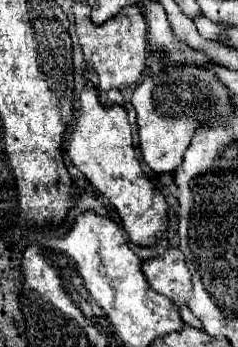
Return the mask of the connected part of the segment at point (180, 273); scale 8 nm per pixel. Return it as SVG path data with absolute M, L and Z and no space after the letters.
M168 248L162 258L144 262L142 270L152 290L170 298L178 308L188 306L192 298L192 282L184 264L184 254L178 248Z

